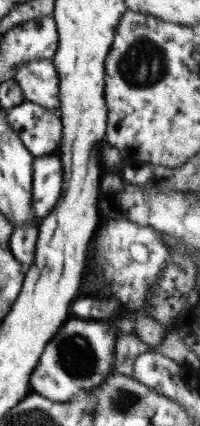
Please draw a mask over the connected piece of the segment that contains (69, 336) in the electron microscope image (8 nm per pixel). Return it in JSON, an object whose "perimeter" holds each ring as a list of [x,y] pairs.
{"perimeter":[[[69,318],[67,322],[58,329],[53,339],[45,346],[40,360],[30,376],[30,391],[43,395],[54,402],[66,403],[77,398],[84,391],[100,385],[112,370],[115,362],[116,333],[107,320],[86,320]]]}

